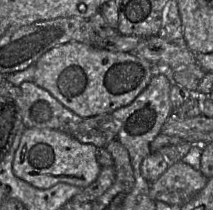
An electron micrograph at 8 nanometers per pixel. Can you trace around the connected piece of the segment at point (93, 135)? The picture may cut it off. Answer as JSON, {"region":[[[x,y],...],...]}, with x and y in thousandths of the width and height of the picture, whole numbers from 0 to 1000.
{"region":[[[155,386],[94,405],[108,457],[103,581],[122,610],[235,610],[300,629],[380,681],[432,686],[446,700],[498,700],[549,662],[554,586],[521,543],[469,543],[437,557],[380,557],[291,500],[221,429],[183,414]]]}

